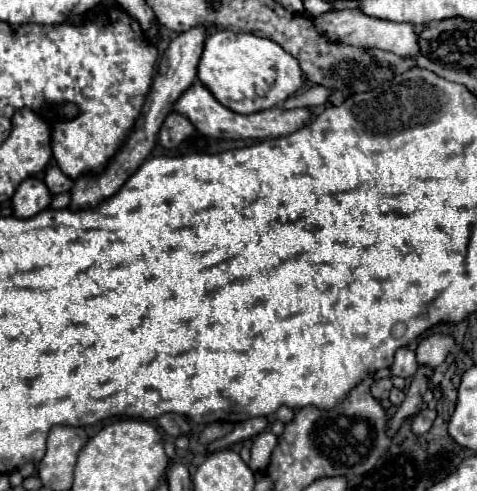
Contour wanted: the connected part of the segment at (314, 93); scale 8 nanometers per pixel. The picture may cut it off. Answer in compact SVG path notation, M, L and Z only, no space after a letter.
M314 85L306 93L290 97L284 103L285 109L294 109L300 107L315 107L325 105L332 91L320 85Z

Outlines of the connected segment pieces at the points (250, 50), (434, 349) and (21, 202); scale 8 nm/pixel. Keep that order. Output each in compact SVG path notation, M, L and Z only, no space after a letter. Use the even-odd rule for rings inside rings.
M217 30L207 36L205 50L197 68L197 78L223 106L239 114L253 114L279 106L303 84L303 72L299 62L277 42L255 34L235 34L229 30ZM253 76L265 76L265 80L261 80L261 84L253 84Z
M433 334L433 336L419 342L419 346L415 350L417 364L419 366L429 366L433 370L445 360L445 356L451 348L453 348L453 338L443 336L443 334Z
M25 178L25 182L17 186L11 198L13 214L17 218L31 218L33 214L39 214L41 210L49 208L49 202L51 202L51 194L45 182L39 178Z

